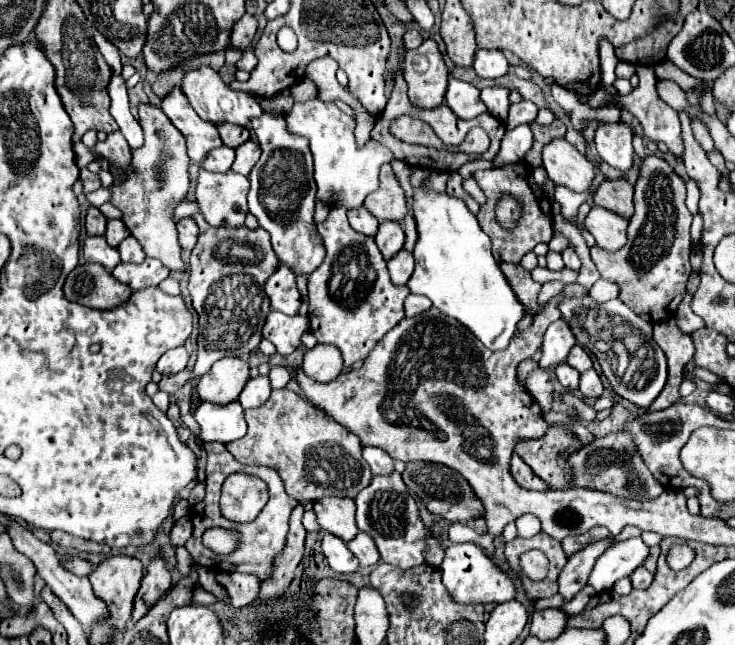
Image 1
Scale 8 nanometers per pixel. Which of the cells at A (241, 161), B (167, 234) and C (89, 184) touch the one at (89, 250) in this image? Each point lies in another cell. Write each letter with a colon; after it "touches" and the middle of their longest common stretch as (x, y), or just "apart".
A: apart
B: apart
C: apart

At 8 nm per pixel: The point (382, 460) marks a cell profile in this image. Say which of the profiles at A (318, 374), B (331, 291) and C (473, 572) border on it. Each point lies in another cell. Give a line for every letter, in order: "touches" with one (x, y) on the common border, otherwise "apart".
A: apart
B: apart
C: apart

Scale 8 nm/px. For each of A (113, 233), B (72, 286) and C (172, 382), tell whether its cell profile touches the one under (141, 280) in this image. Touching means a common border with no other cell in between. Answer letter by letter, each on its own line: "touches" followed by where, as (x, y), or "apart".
A: apart
B: touches (120, 281)
C: apart

